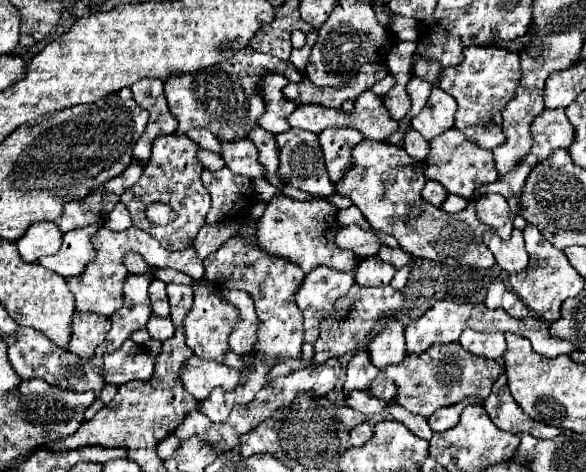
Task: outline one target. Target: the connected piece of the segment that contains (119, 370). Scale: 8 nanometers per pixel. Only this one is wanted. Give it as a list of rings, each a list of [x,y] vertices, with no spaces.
[[[130,339],[118,351],[104,355],[104,379],[106,379],[106,383],[124,385],[124,383],[134,381],[134,379],[146,381],[152,377],[152,373],[154,373],[154,357],[144,347],[140,347],[138,343],[130,341]]]

